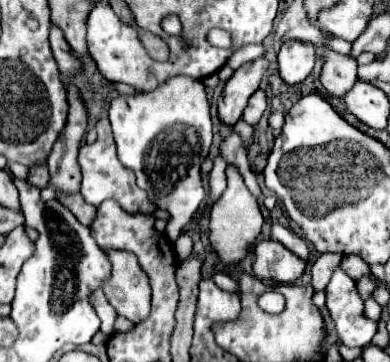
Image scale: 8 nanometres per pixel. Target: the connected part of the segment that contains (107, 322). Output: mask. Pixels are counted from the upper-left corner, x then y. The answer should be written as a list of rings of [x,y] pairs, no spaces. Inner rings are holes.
[[[95,291],[93,293],[93,307],[101,319],[101,331],[105,333],[105,337],[111,337],[115,333],[113,325],[115,325],[115,319],[117,319],[117,313],[115,309],[111,307],[111,303],[107,301],[107,297],[103,295],[103,291]]]

